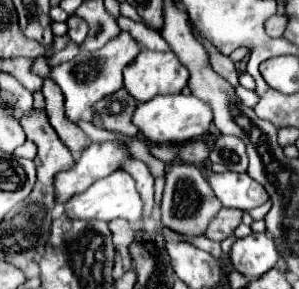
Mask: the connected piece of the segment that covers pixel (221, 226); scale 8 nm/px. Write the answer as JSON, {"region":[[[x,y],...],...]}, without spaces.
{"region":[[[222,208],[214,218],[212,222],[208,224],[204,236],[210,238],[210,240],[216,240],[216,242],[222,242],[224,238],[228,238],[234,228],[242,222],[242,210],[232,210],[232,208]]]}

